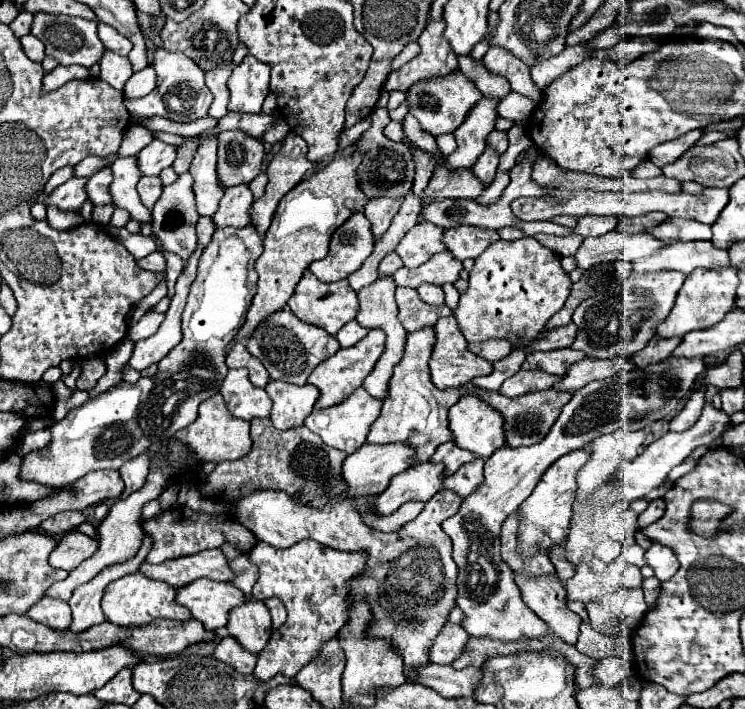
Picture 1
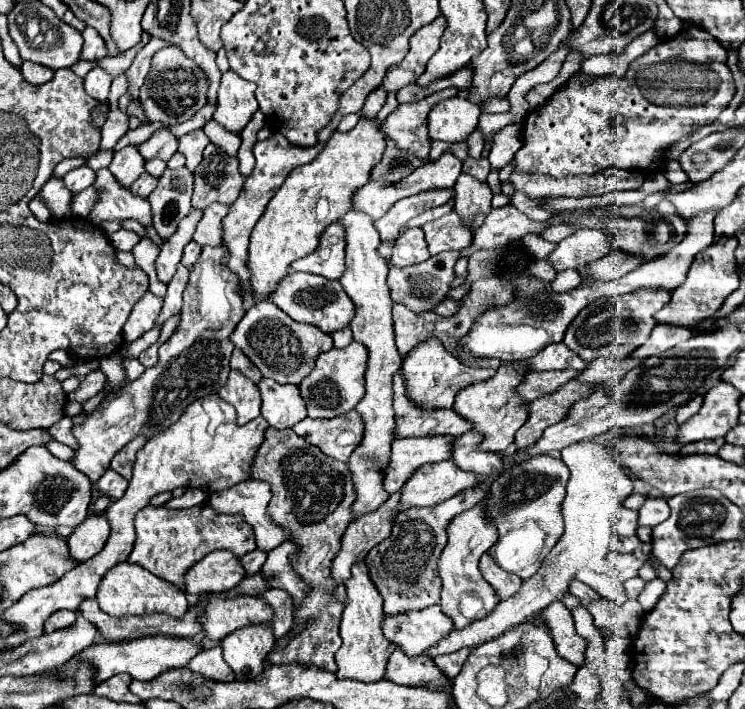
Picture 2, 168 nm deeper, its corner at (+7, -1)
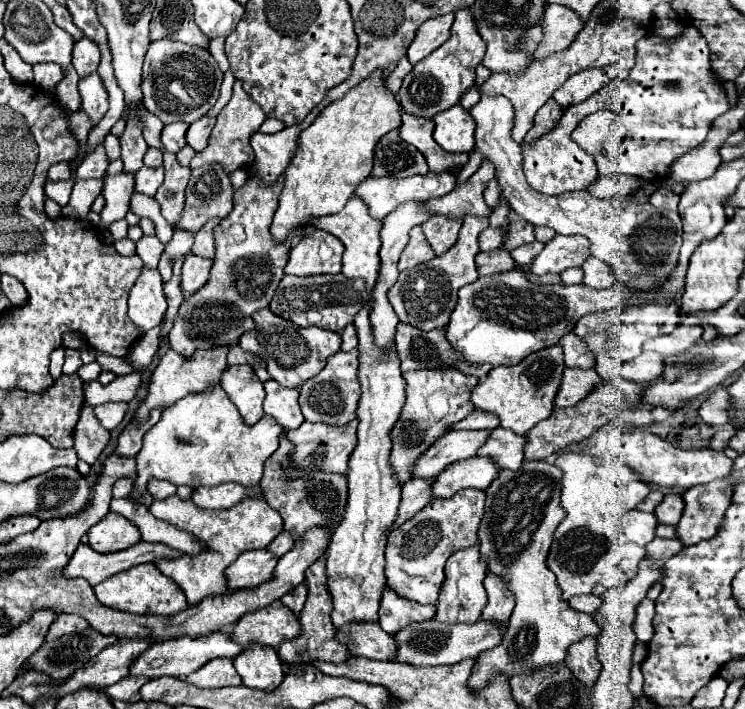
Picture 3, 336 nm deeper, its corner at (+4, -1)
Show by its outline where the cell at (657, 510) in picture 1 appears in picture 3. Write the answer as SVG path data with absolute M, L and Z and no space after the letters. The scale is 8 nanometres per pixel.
M666 495L662 499L662 503L656 507L654 515L658 519L658 523L664 523L664 525L676 525L676 521L680 519L680 513L682 513L682 497L680 495Z

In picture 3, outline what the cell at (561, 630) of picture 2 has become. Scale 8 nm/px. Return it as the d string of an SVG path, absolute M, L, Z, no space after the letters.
M582 637L580 641L572 643L568 649L568 667L576 679L584 681L588 689L592 689L594 681L600 675L600 661L598 661L598 639L596 637Z

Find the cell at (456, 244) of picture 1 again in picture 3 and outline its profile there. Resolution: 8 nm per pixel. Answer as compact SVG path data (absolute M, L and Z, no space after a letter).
M434 215L434 217L430 217L422 225L424 235L426 235L426 239L432 245L432 249L434 249L436 255L446 253L456 243L460 225L462 225L462 219L446 217L446 215Z

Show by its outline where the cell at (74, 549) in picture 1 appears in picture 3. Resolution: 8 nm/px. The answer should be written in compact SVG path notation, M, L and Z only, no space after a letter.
M106 513L96 525L88 529L88 545L98 553L112 553L128 549L140 541L138 527L120 513Z

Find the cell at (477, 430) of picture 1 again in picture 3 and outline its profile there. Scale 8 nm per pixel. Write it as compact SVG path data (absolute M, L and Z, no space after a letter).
M554 345L528 355L516 367L494 367L490 375L474 387L470 401L476 409L494 413L500 419L500 427L510 429L516 435L526 435L540 419L546 419L552 413L552 401L560 385L562 371L562 351L558 345Z

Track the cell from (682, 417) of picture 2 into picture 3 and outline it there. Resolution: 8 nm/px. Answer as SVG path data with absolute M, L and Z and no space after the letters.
M718 387L718 389L700 405L698 415L700 415L700 419L702 419L706 425L720 427L720 425L728 423L726 409L728 409L728 393L726 393L724 387Z

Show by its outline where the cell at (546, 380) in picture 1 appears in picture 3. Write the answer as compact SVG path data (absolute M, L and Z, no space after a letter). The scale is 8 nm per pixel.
M564 369L562 383L560 383L560 389L556 393L554 405L556 407L576 405L600 381L602 379L598 377L598 373L594 369Z

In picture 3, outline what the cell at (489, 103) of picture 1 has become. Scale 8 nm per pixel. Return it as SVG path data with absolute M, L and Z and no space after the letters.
M428 173L428 175L412 175L406 179L396 179L396 177L368 177L368 181L360 183L360 189L356 189L356 195L368 205L370 215L374 219L384 219L390 211L396 209L396 205L416 199L416 201L428 201L434 197L442 197L450 193L456 187L456 175L454 173Z

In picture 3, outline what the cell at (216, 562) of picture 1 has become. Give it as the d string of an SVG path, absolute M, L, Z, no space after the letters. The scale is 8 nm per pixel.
M266 549L244 551L240 557L224 569L224 579L230 591L252 587L264 583L272 575L272 565L276 565L276 557L272 557Z

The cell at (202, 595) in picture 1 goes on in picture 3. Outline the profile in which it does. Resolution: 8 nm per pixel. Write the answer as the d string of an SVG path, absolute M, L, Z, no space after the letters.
M268 605L264 609L244 613L230 633L230 639L242 647L250 641L258 641L262 645L278 645L284 639L292 639L300 633L298 617L284 605Z

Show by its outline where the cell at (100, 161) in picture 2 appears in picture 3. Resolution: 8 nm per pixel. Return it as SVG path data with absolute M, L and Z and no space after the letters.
M108 135L108 137L104 139L104 149L106 149L108 161L114 161L114 159L118 159L118 157L120 157L120 141L118 141L118 137L114 137L114 135Z

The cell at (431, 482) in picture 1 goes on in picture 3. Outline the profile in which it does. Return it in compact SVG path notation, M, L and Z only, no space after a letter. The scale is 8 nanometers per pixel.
M472 457L448 465L432 483L434 499L450 499L460 489L488 489L496 477L496 465L490 457Z

